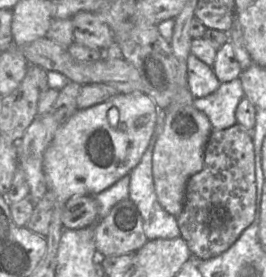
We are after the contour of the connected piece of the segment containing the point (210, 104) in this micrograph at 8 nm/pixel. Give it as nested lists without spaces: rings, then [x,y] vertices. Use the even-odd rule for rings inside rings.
[[[238,78],[220,83],[218,89],[206,97],[194,97],[193,105],[208,117],[212,129],[219,131],[237,124],[235,112],[243,97],[242,83]]]

